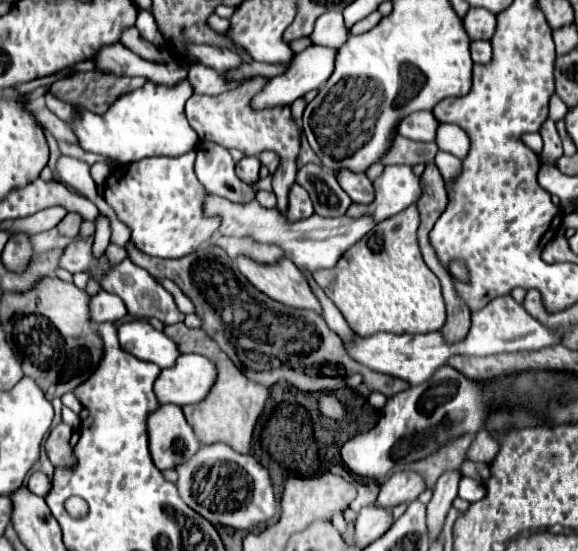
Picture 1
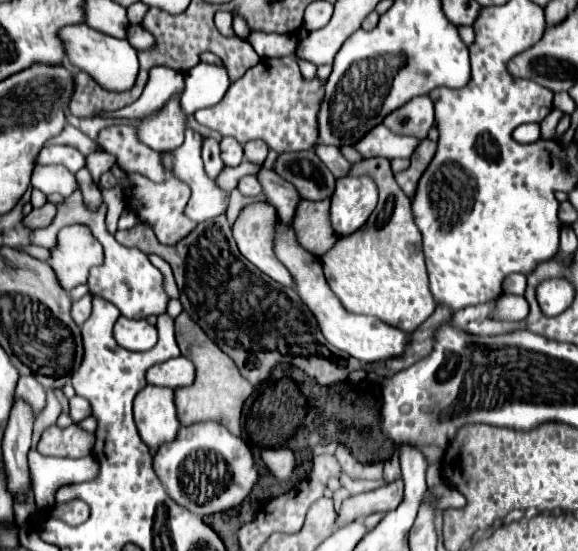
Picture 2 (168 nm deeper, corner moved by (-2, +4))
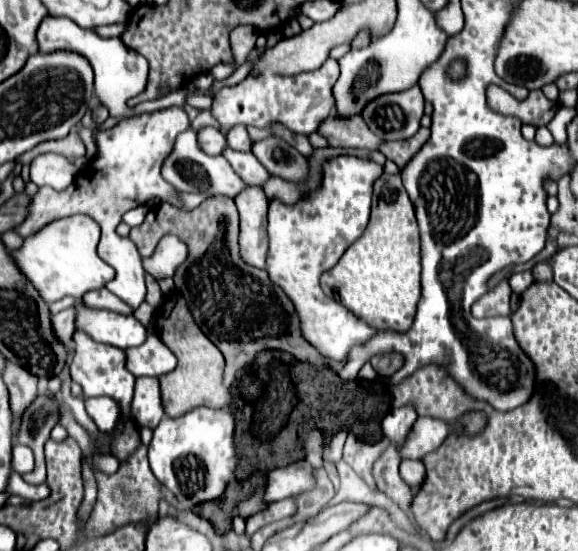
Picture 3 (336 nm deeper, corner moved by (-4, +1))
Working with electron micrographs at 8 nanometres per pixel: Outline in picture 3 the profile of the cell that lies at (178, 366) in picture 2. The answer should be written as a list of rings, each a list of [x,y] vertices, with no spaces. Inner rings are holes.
[[[148,329],[148,341],[144,345],[124,349],[124,353],[128,371],[136,377],[160,377],[176,367],[176,357],[152,329]]]

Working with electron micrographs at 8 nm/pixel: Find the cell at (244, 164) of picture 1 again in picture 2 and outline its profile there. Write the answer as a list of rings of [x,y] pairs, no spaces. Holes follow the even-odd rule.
[[[222,138],[222,160],[226,166],[238,166],[244,160],[244,148],[234,138]]]

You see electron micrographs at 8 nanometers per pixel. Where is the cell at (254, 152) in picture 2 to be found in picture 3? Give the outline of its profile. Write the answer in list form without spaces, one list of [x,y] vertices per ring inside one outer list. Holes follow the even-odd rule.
[[[236,125],[236,127],[228,129],[226,141],[228,141],[228,147],[238,149],[238,151],[250,151],[250,145],[252,145],[252,139],[244,125]]]

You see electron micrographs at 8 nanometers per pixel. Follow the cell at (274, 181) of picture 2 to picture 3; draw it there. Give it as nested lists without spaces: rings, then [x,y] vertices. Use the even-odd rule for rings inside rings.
[[[224,149],[222,153],[228,163],[232,165],[232,169],[240,175],[240,179],[248,185],[264,185],[264,181],[268,179],[268,171],[260,165],[260,161],[252,155],[252,153],[240,153],[234,149]]]

